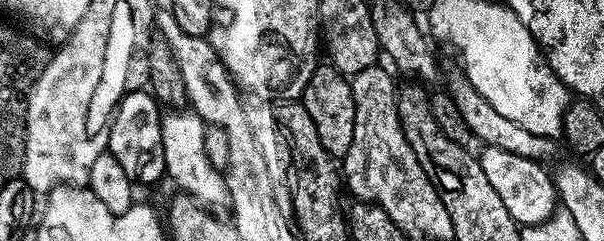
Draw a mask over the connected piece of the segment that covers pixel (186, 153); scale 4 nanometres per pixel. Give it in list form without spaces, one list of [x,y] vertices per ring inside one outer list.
[[[174,108],[162,115],[162,151],[166,165],[165,177],[171,178],[183,194],[192,196],[210,214],[226,216],[231,213],[230,193],[223,171],[212,168],[204,153],[206,123],[189,108]]]

